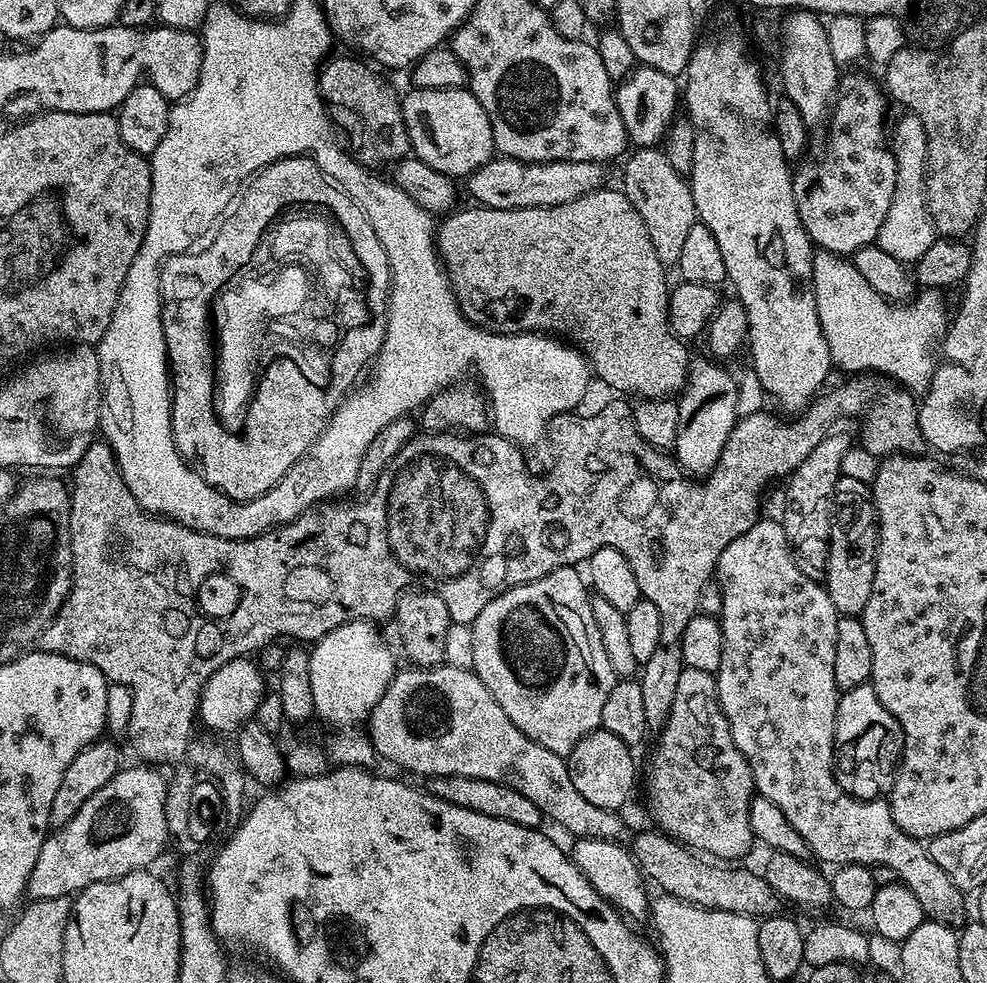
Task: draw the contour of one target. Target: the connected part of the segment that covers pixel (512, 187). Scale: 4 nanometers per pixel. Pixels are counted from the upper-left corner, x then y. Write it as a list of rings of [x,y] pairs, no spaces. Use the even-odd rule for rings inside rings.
[[[500,156],[487,160],[478,170],[466,177],[468,192],[477,205],[485,208],[545,208],[558,206],[562,202],[574,202],[574,198],[582,198],[582,194],[590,194],[598,190],[604,183],[603,163],[587,160],[555,160],[545,164],[527,164],[521,160],[512,160],[508,156]]]

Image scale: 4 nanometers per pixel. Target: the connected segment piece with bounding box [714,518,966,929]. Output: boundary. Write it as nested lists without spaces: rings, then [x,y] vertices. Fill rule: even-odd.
[[[757,519],[756,524],[750,526],[750,530],[746,530],[746,534],[740,535],[739,538],[734,538],[734,542],[730,542],[730,546],[726,546],[726,550],[722,550],[722,558],[718,558],[718,566],[716,567],[714,577],[715,583],[722,594],[721,612],[718,615],[720,629],[722,630],[722,662],[720,663],[720,668],[714,673],[716,689],[718,690],[720,705],[728,719],[734,742],[738,746],[738,750],[742,750],[742,754],[748,760],[755,791],[759,795],[770,798],[770,802],[774,802],[774,806],[778,806],[778,810],[782,810],[782,814],[786,814],[786,822],[790,822],[790,826],[794,826],[794,830],[798,830],[798,834],[802,834],[809,853],[813,857],[817,856],[817,858],[815,857],[817,861],[825,860],[826,863],[832,864],[831,866],[842,864],[866,864],[869,866],[881,864],[882,866],[890,866],[895,871],[899,883],[905,884],[910,890],[914,890],[914,895],[918,898],[918,902],[922,902],[922,910],[927,919],[937,920],[940,924],[947,924],[950,928],[959,929],[966,920],[966,917],[964,917],[965,893],[961,892],[958,886],[954,886],[954,882],[950,882],[950,877],[938,867],[938,862],[934,862],[934,858],[930,858],[925,841],[916,840],[910,834],[902,831],[898,826],[898,822],[894,822],[892,809],[887,799],[859,800],[846,790],[842,790],[842,786],[838,786],[834,771],[836,701],[838,699],[838,689],[836,687],[836,679],[834,678],[834,650],[836,649],[838,613],[834,602],[830,602],[830,594],[827,587],[821,581],[810,578],[806,574],[802,574],[802,570],[798,570],[798,566],[792,557],[792,550],[788,546],[783,523],[779,519],[764,519]]]

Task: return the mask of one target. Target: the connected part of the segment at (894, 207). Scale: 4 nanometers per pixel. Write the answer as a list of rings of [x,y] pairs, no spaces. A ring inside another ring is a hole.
[[[908,110],[896,121],[890,124],[890,147],[896,163],[896,177],[894,178],[894,198],[890,198],[890,210],[886,210],[886,219],[882,221],[882,230],[878,230],[876,243],[890,258],[898,258],[901,262],[915,262],[926,254],[930,243],[930,221],[928,219],[928,203],[926,202],[926,190],[924,189],[924,163],[926,162],[926,130],[916,113]]]

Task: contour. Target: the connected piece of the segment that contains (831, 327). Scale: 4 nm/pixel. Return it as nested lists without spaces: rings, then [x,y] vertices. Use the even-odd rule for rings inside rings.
[[[820,250],[812,257],[812,293],[816,295],[818,322],[837,369],[848,372],[844,374],[881,372],[917,398],[928,393],[938,363],[932,351],[943,345],[950,323],[950,308],[948,312],[941,289],[924,288],[921,296],[915,297],[916,304],[893,302],[858,274],[851,259]]]

